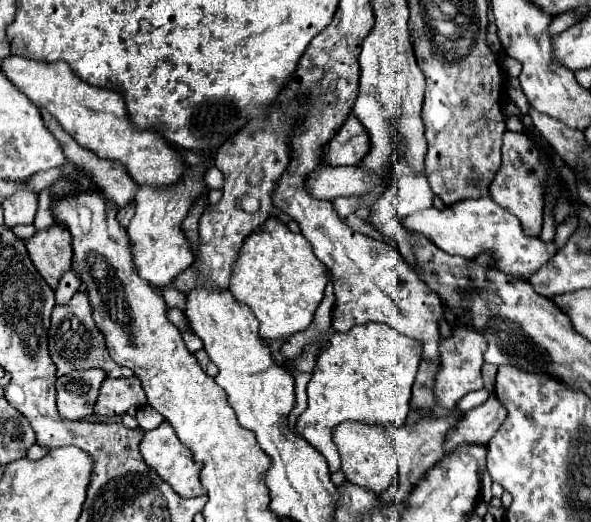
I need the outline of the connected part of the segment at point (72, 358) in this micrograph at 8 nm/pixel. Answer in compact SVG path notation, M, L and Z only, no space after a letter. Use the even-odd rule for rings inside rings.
M76 291L68 305L56 305L52 311L52 327L50 327L50 357L58 369L58 375L66 375L74 369L86 369L86 367L100 367L106 371L108 377L132 377L134 373L118 363L108 353L108 347L104 345L102 333L98 331L94 317L92 317L92 305L88 301L88 295L84 291Z

